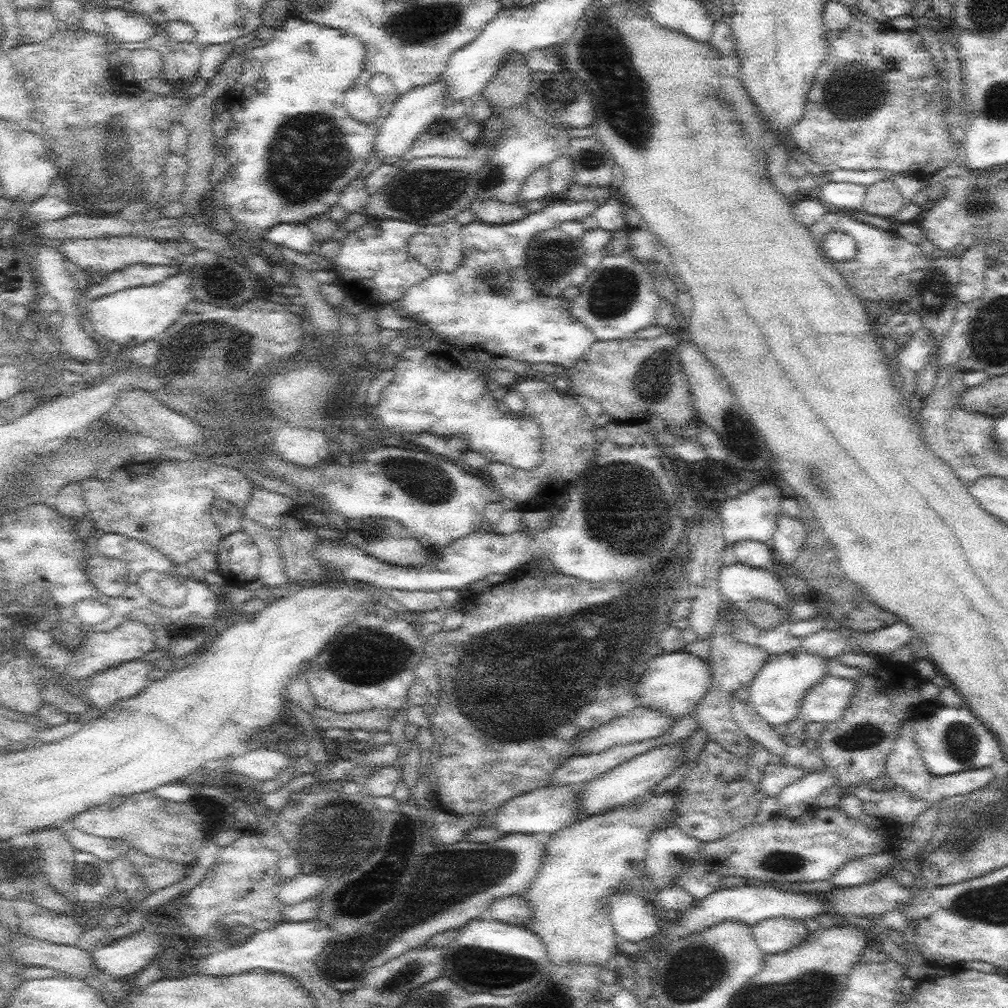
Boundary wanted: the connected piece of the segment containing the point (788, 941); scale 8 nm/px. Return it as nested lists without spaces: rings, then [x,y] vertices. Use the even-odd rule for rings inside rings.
[[[769,918],[752,927],[759,948],[766,955],[790,950],[808,938],[806,924],[794,918]]]

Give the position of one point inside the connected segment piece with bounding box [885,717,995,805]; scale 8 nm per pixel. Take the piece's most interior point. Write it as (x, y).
(905, 766)

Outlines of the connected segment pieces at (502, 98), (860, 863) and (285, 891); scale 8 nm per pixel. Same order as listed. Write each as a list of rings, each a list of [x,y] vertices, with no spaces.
[[[512,53],[502,69],[498,69],[492,81],[487,84],[481,99],[492,107],[493,115],[524,106],[531,94],[533,77],[534,74],[528,68],[527,57],[522,53]]]
[[[882,851],[869,854],[862,858],[854,858],[847,862],[831,880],[836,886],[848,888],[870,884],[883,874],[893,870],[893,856],[890,852]]]
[[[304,874],[285,881],[279,890],[279,897],[284,906],[290,906],[309,898],[316,897],[330,884],[326,876]]]

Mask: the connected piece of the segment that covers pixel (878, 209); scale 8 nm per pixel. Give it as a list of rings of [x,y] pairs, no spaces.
[[[880,178],[867,187],[862,211],[884,218],[893,218],[910,201],[902,196],[900,187],[889,178]]]

